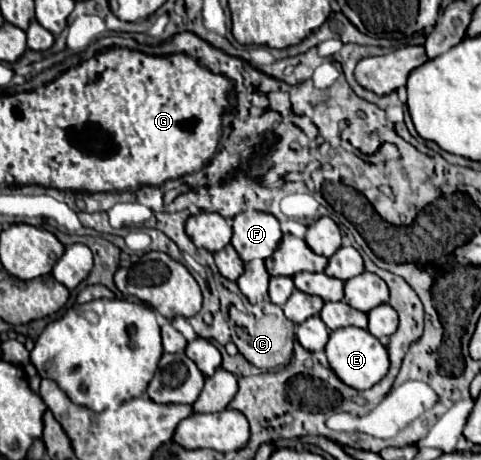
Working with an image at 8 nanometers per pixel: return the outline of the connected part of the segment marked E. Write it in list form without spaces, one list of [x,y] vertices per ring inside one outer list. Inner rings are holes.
[[[343,327],[343,329],[335,329],[329,335],[327,347],[325,347],[327,359],[331,369],[337,373],[337,377],[353,387],[353,389],[369,389],[373,387],[377,381],[381,381],[389,369],[389,357],[387,357],[387,349],[377,341],[377,337],[373,337],[367,329],[359,329],[359,327]]]

